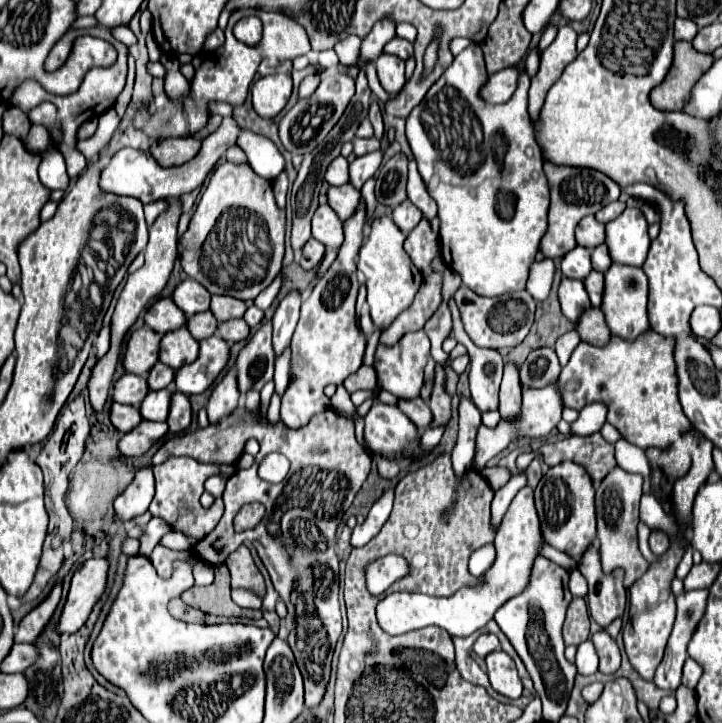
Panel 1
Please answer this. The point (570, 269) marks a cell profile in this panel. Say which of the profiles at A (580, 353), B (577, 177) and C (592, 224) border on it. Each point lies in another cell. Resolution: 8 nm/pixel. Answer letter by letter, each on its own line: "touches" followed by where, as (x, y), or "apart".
A: apart
B: touches (568, 251)
C: touches (584, 246)

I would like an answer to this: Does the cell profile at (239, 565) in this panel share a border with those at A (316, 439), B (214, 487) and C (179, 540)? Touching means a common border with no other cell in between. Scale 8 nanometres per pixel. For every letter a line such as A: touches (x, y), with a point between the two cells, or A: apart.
A: touches (233, 552)
B: apart
C: apart

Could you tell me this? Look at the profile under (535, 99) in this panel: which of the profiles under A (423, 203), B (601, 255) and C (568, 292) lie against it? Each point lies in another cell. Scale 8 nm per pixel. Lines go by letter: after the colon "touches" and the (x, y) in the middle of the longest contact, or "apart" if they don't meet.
A: apart
B: apart
C: apart

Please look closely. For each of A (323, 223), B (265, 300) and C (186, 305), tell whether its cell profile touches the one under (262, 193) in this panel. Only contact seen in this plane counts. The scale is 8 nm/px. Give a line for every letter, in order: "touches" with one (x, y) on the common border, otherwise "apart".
A: apart
B: touches (265, 288)
C: touches (200, 284)

